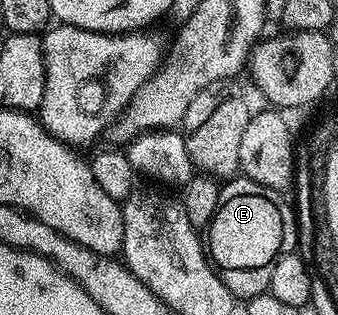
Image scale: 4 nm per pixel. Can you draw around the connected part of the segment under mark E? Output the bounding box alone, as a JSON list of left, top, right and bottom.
[208,175,298,299]

